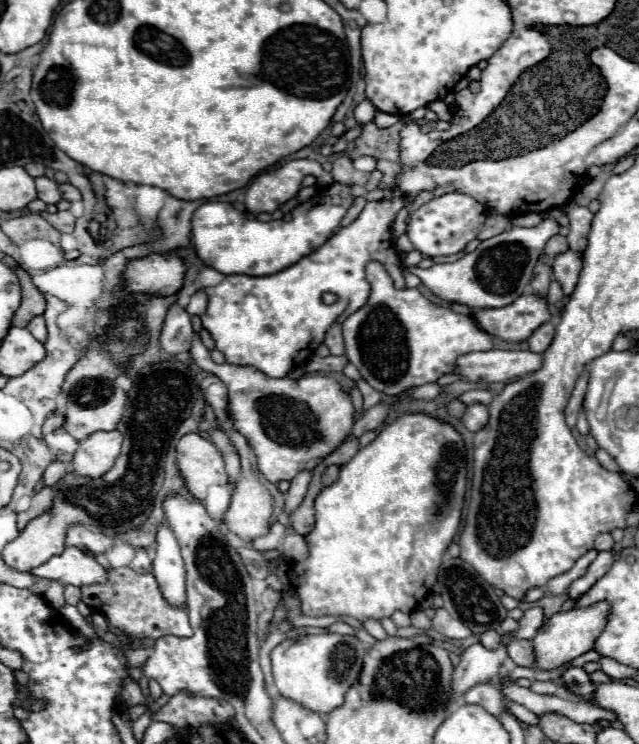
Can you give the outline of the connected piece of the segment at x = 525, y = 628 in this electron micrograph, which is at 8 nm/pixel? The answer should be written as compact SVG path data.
M535 606L535 608L525 610L523 618L519 620L519 630L515 630L515 632L511 632L511 634L517 634L517 638L527 638L527 640L531 640L533 634L541 628L541 624L543 624L543 608Z

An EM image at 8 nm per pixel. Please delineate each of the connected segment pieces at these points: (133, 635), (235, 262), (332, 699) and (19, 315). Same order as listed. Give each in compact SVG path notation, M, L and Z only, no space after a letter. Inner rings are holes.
M111 568L109 570L109 582L97 584L97 586L83 586L83 602L91 610L105 612L111 626L125 632L131 640L141 638L161 638L161 636L191 636L193 630L187 620L187 610L173 610L171 606L165 606L165 600L161 598L157 580L153 574L137 574L131 568Z
M339 184L339 192L317 194L291 212L291 222L249 220L243 212L225 202L205 202L193 214L193 246L199 260L221 274L271 276L321 248L339 228L341 218L351 206L349 186Z
M317 634L299 640L285 640L271 650L275 690L307 710L329 714L345 700L347 690L359 682L365 650L355 636Z
M5 256L3 262L5 262L11 270L15 270L15 274L19 276L21 288L23 288L23 300L21 300L21 306L19 306L19 310L17 310L15 316L13 316L13 324L23 328L23 326L29 324L31 318L41 316L41 314L45 312L45 298L43 298L43 294L33 286L31 276L29 276L29 274L27 274L27 272L25 272L25 270L23 270L11 256Z

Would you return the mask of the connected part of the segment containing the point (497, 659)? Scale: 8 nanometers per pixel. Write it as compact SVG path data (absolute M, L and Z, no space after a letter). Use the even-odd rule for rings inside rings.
M509 634L503 636L503 644L497 650L485 650L481 644L473 644L461 654L461 662L453 674L453 684L455 684L453 700L461 698L475 684L497 678L499 666L507 658L505 638L509 638Z

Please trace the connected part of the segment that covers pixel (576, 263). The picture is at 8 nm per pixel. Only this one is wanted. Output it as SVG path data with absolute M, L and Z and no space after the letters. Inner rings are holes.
M567 250L565 254L559 254L551 262L551 268L553 268L555 280L563 288L563 294L569 296L575 290L575 284L577 284L579 272L581 272L581 254L577 254L573 250Z

